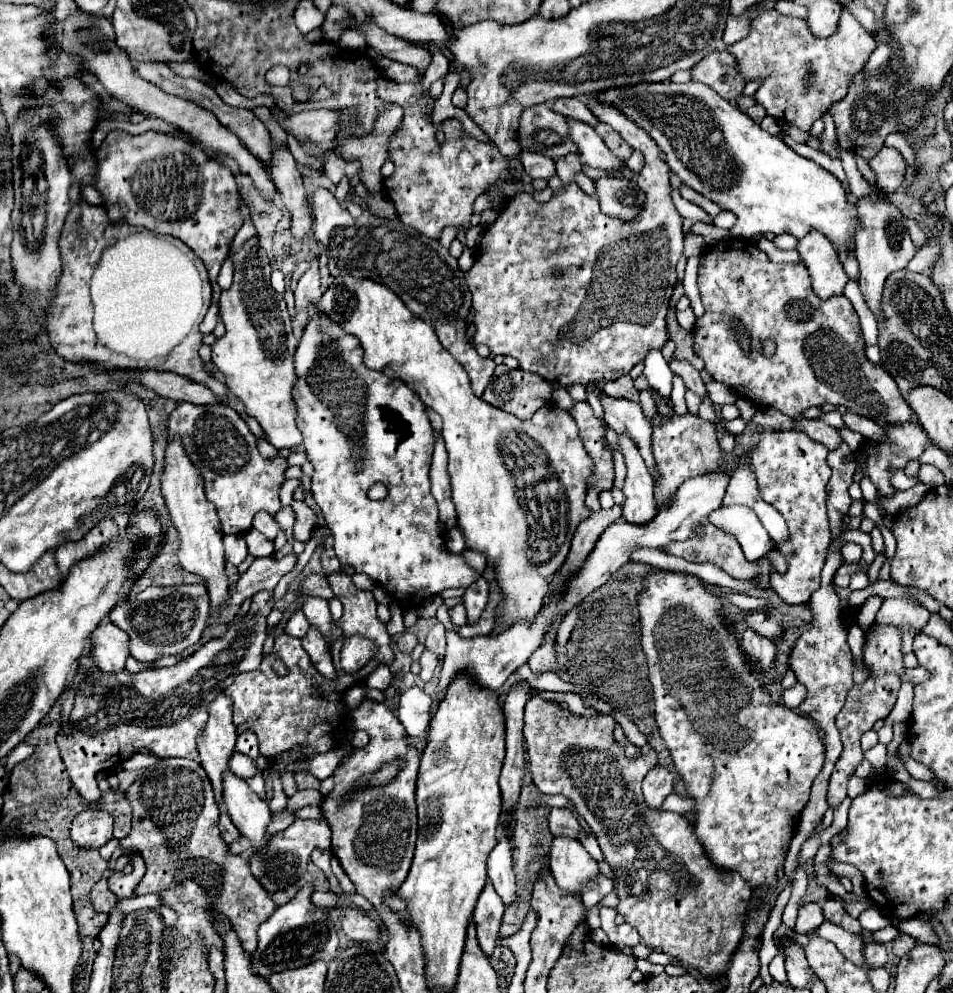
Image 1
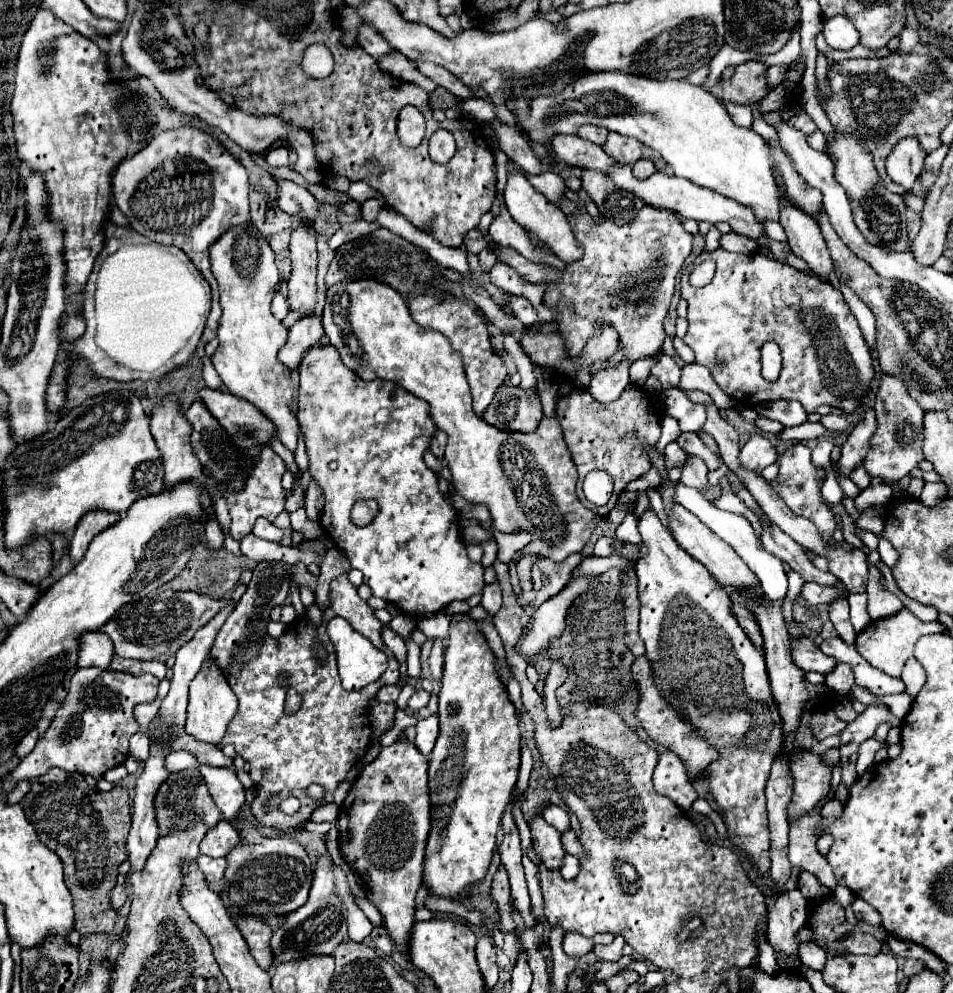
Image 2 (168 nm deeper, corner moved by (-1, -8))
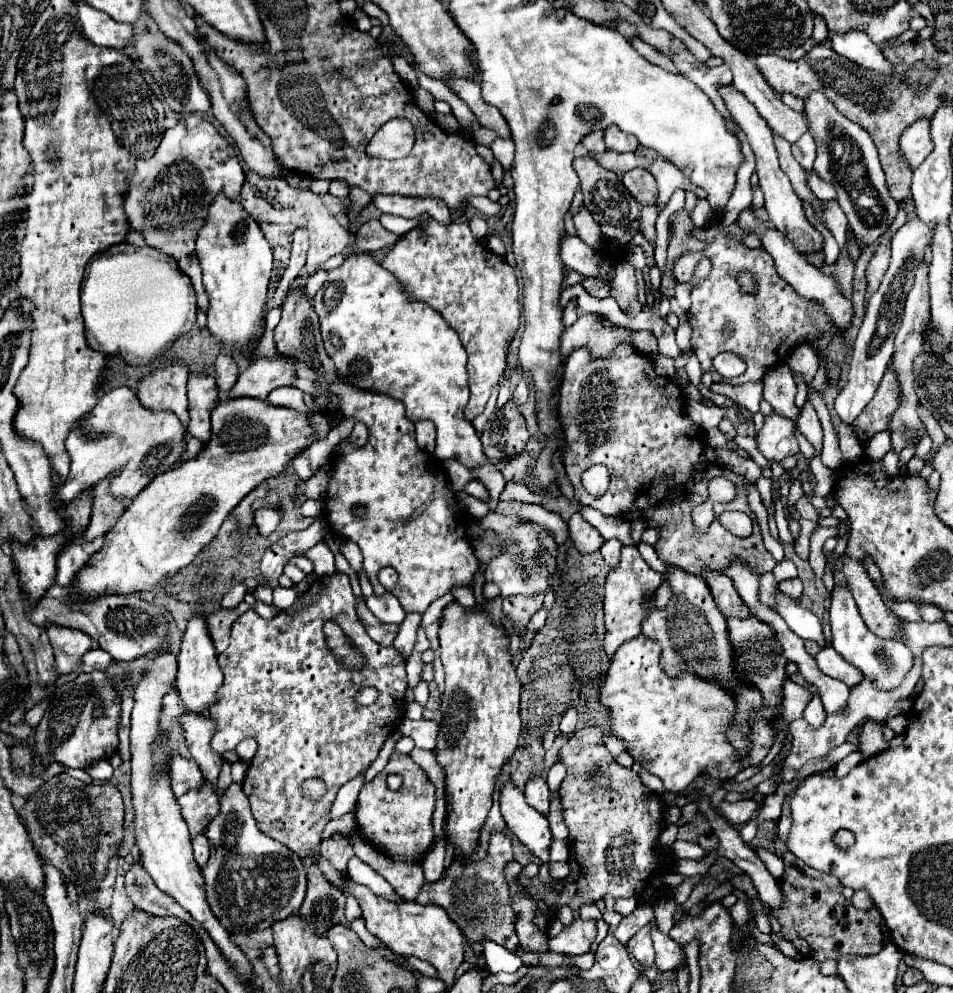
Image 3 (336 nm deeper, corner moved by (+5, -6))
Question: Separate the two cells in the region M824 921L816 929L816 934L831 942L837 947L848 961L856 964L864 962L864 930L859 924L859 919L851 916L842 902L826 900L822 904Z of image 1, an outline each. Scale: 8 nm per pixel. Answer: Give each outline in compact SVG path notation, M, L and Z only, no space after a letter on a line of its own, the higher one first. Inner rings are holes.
M826 900L822 904L822 912L824 915L824 921L829 921L832 925L837 925L845 932L851 933L853 936L864 935L864 930L859 924L859 919L851 916L843 906L842 902L835 900Z
M823 921L816 929L816 934L837 947L848 961L856 964L864 962L863 947L865 941L862 936L853 936L851 933L845 932L845 929L832 925L829 921Z

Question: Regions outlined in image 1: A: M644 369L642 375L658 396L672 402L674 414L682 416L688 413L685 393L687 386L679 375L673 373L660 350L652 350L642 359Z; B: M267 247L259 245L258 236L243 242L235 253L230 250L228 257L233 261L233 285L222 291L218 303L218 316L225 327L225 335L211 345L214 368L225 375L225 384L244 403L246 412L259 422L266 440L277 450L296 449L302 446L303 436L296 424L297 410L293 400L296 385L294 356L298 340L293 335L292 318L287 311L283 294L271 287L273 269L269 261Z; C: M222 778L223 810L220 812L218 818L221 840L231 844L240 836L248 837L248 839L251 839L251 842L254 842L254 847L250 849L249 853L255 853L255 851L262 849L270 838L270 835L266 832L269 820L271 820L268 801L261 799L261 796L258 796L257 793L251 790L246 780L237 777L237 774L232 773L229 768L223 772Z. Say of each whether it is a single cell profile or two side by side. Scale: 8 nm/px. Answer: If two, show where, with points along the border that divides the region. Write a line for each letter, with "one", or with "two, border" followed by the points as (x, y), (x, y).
A: two, border (673, 373), (672, 387), (669, 400)
B: one
C: two, border (222, 810), (228, 815), (240, 835)

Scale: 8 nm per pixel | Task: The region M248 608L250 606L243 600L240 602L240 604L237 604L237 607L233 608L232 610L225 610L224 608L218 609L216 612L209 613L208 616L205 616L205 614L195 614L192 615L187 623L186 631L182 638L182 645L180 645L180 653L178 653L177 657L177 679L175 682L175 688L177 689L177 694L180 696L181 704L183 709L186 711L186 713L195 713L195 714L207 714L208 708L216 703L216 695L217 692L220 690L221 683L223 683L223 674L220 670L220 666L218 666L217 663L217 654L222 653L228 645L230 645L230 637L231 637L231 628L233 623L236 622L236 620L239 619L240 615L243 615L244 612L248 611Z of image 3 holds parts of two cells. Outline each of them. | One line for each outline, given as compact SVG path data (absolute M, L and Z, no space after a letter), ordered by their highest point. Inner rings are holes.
M243 600L232 610L218 609L205 616L208 623L209 634L216 648L217 654L222 653L230 645L231 628L240 615L248 611L250 606Z
M205 614L192 615L177 657L177 679L175 688L186 713L207 714L208 708L216 703L216 695L223 683L223 674L217 663L217 651L209 634Z

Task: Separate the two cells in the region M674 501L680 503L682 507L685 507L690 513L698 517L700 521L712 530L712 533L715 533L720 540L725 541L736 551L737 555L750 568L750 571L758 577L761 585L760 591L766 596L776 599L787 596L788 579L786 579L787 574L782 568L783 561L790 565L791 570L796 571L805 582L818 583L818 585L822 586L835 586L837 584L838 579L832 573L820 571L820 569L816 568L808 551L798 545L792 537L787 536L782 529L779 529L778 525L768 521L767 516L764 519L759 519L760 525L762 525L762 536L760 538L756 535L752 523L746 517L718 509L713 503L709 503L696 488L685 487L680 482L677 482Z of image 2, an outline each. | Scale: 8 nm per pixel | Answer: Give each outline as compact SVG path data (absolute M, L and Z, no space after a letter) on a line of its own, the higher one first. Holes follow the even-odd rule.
M677 482L674 501L680 503L682 507L685 507L690 513L698 517L700 521L712 530L712 533L715 533L720 540L725 541L725 543L736 551L737 555L739 555L742 561L745 561L746 565L750 568L750 571L758 577L761 585L760 591L762 591L763 594L776 599L787 596L788 579L786 579L787 574L782 568L782 559L774 556L774 553L770 553L770 551L763 548L761 538L756 535L752 523L750 523L746 517L718 509L713 503L709 503L709 501L699 493L698 489L685 487L680 482Z
M767 516L759 520L762 525L761 544L763 548L790 565L791 570L796 571L805 582L818 583L822 586L837 584L838 579L832 573L816 568L808 551L798 545L792 537L787 536L778 525L768 521Z

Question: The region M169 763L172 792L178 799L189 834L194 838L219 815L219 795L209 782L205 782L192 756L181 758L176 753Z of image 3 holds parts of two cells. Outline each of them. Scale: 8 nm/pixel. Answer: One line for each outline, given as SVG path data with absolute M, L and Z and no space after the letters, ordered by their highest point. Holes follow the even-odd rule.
M176 753L169 763L172 792L176 797L181 797L188 790L199 789L205 783L200 767L192 756L181 758L181 755Z
M209 782L202 784L199 789L188 790L177 799L191 838L204 832L204 828L219 815L219 795Z

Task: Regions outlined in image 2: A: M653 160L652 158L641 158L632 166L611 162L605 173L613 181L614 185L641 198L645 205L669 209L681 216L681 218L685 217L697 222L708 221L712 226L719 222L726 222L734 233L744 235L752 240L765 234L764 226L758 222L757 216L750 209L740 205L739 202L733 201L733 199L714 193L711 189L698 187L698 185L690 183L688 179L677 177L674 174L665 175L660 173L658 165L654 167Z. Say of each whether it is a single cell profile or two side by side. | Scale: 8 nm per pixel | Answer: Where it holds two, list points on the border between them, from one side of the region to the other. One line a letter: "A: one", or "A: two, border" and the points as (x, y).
A: two, border (632, 166), (632, 173), (638, 179), (646, 178), (657, 171)

